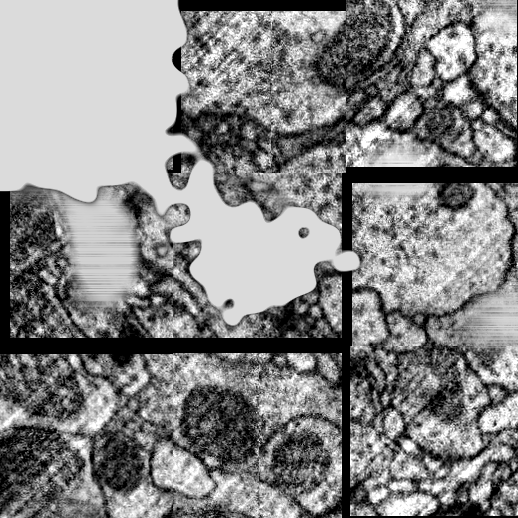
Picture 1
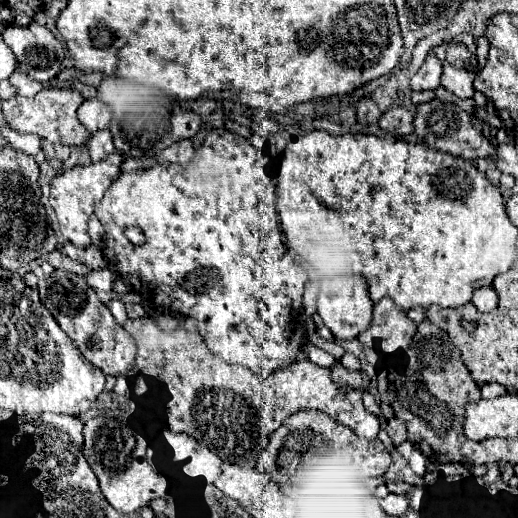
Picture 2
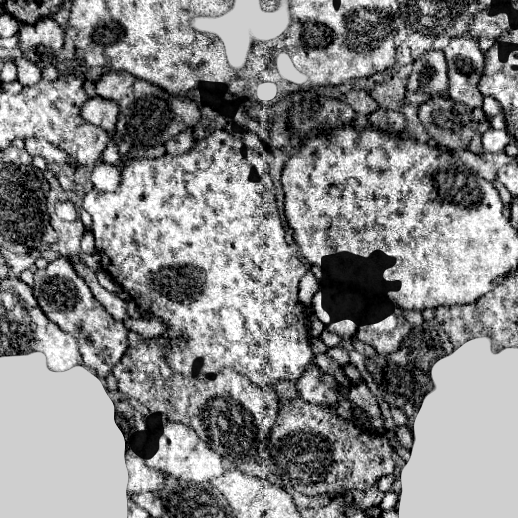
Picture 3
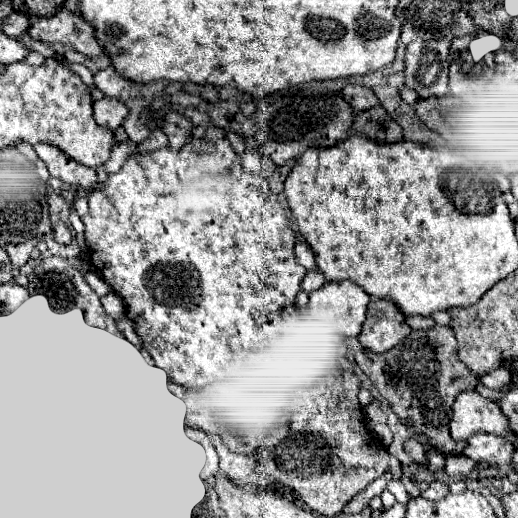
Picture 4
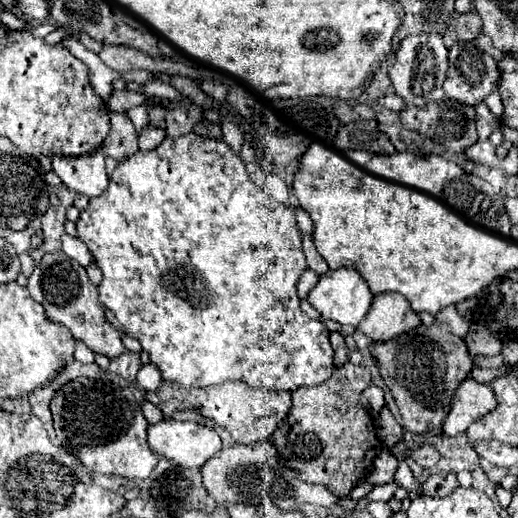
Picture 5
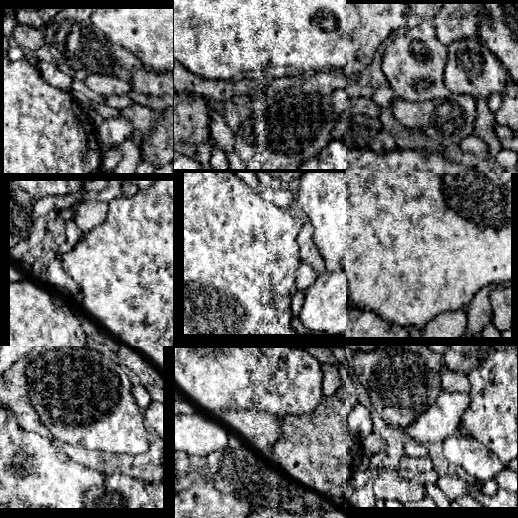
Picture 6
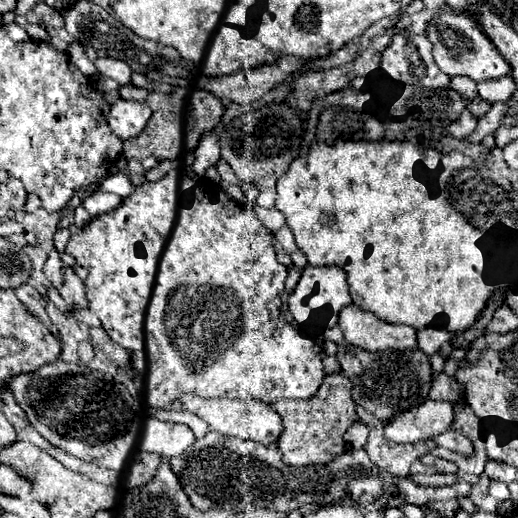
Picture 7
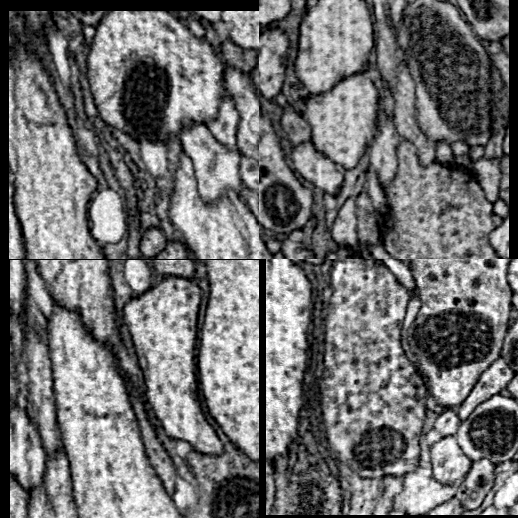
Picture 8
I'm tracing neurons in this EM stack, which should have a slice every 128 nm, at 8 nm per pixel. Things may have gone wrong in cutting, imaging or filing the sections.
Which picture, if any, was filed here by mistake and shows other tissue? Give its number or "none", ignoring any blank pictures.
8

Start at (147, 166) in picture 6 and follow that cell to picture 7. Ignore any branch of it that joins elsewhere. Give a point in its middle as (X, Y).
(156, 174)

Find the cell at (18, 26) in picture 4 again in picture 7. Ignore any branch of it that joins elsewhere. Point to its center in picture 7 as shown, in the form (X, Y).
(48, 17)

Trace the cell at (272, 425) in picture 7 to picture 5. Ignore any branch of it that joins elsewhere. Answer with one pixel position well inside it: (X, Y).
(249, 415)

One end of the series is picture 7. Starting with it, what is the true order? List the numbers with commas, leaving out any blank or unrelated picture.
7, 6, 5, 4, 3, 2, 1

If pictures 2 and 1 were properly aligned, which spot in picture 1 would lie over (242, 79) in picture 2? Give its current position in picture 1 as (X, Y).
(250, 90)

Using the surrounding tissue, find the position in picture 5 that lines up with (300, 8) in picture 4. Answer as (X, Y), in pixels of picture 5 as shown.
(292, 23)

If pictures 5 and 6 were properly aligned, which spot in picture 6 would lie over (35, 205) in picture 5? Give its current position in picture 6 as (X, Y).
(32, 233)

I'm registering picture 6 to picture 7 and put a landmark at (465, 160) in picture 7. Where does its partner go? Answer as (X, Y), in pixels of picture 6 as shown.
(468, 169)

